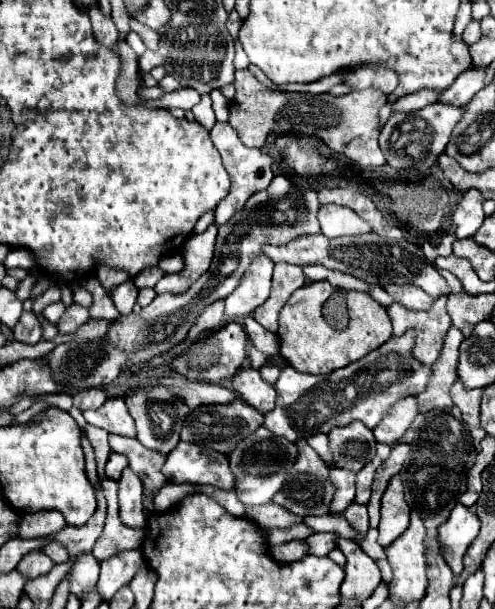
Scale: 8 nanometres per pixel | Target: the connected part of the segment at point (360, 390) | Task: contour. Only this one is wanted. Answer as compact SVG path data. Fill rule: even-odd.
M407 331L403 337L391 337L383 347L371 351L357 363L327 375L309 377L291 365L281 365L279 379L273 385L277 391L277 407L265 415L263 427L287 441L307 439L319 431L329 433L333 427L343 427L357 419L373 429L393 403L409 395L419 395L431 379L431 369L423 367L411 355L413 345L415 331Z

